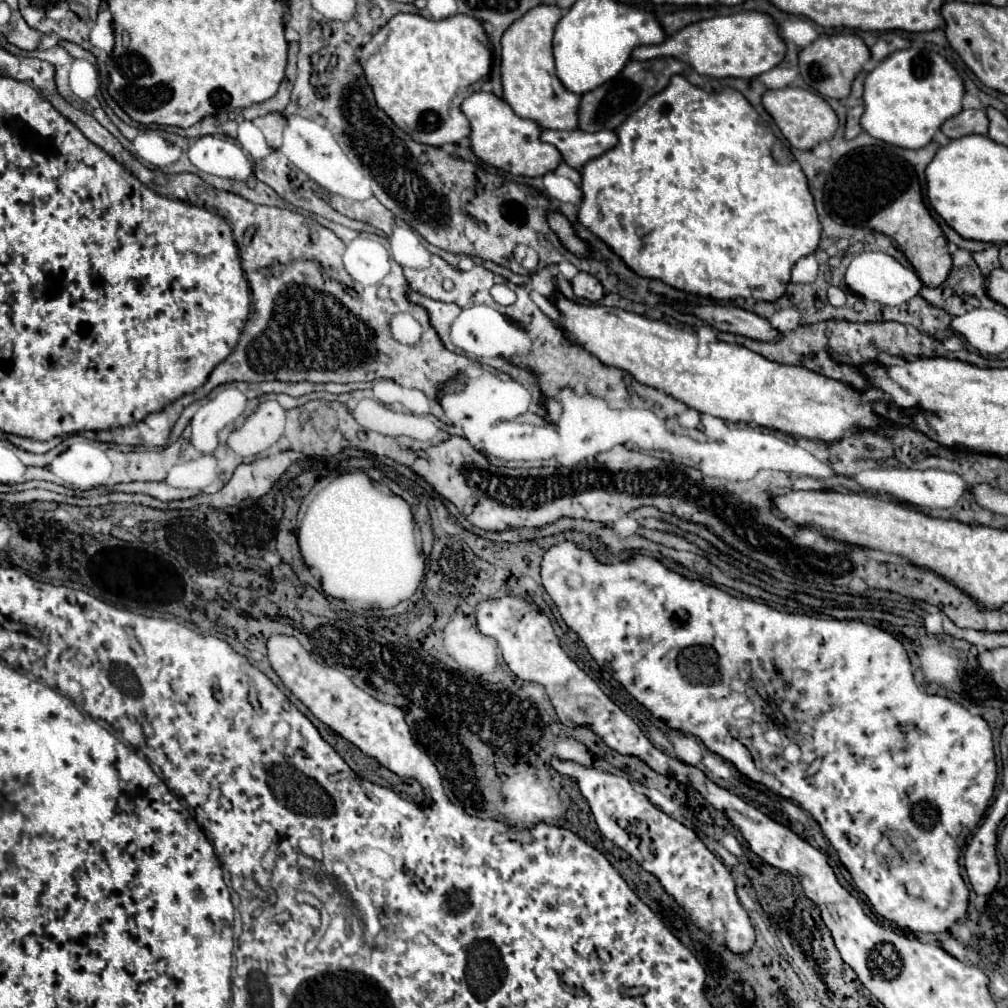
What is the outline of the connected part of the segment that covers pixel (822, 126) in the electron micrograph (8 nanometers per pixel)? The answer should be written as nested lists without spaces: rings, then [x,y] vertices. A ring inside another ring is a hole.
[[[784,87],[784,89],[770,89],[762,95],[762,107],[772,115],[774,123],[782,131],[782,135],[788,139],[788,143],[796,149],[808,151],[820,141],[828,141],[836,127],[838,127],[838,117],[830,109],[830,105],[816,93],[810,93],[802,87]]]

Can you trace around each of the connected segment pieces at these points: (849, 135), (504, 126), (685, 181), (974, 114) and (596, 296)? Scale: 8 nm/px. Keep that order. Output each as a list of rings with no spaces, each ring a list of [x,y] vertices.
[[[852,107],[846,113],[846,129],[844,129],[844,139],[854,139],[862,127],[860,127],[860,115],[864,113],[862,107]]]
[[[472,93],[462,101],[460,109],[470,121],[470,149],[484,163],[512,175],[542,177],[544,173],[554,171],[562,161],[556,147],[540,141],[540,127],[534,121],[518,117],[506,101],[494,97],[492,93]]]
[[[674,75],[668,83],[668,87],[656,95],[652,95],[646,103],[646,107],[630,115],[618,129],[618,145],[602,153],[600,157],[588,161],[580,175],[582,175],[582,203],[578,207],[578,221],[590,229],[598,239],[602,239],[636,275],[640,277],[650,277],[650,279],[660,279],[662,283],[686,291],[690,295],[700,295],[708,297],[714,301],[728,301],[736,297],[754,297],[760,301],[776,301],[784,295],[786,285],[790,283],[790,269],[792,265],[814,253],[814,249],[820,243],[820,231],[822,225],[816,217],[814,209],[814,199],[808,191],[806,175],[802,173],[798,161],[788,159],[790,153],[784,151],[782,147],[782,157],[778,155],[776,147],[778,139],[774,137],[772,129],[766,125],[766,121],[754,111],[754,107],[744,99],[742,93],[734,89],[724,89],[720,93],[708,95],[706,91],[694,87],[688,83],[682,75]]]
[[[964,109],[958,115],[950,117],[942,125],[942,133],[950,139],[968,135],[968,133],[978,133],[986,135],[988,133],[988,117],[984,109]]]
[[[578,273],[572,279],[572,289],[574,289],[576,297],[586,299],[590,303],[598,303],[604,297],[604,289],[602,289],[600,281],[588,273]]]

